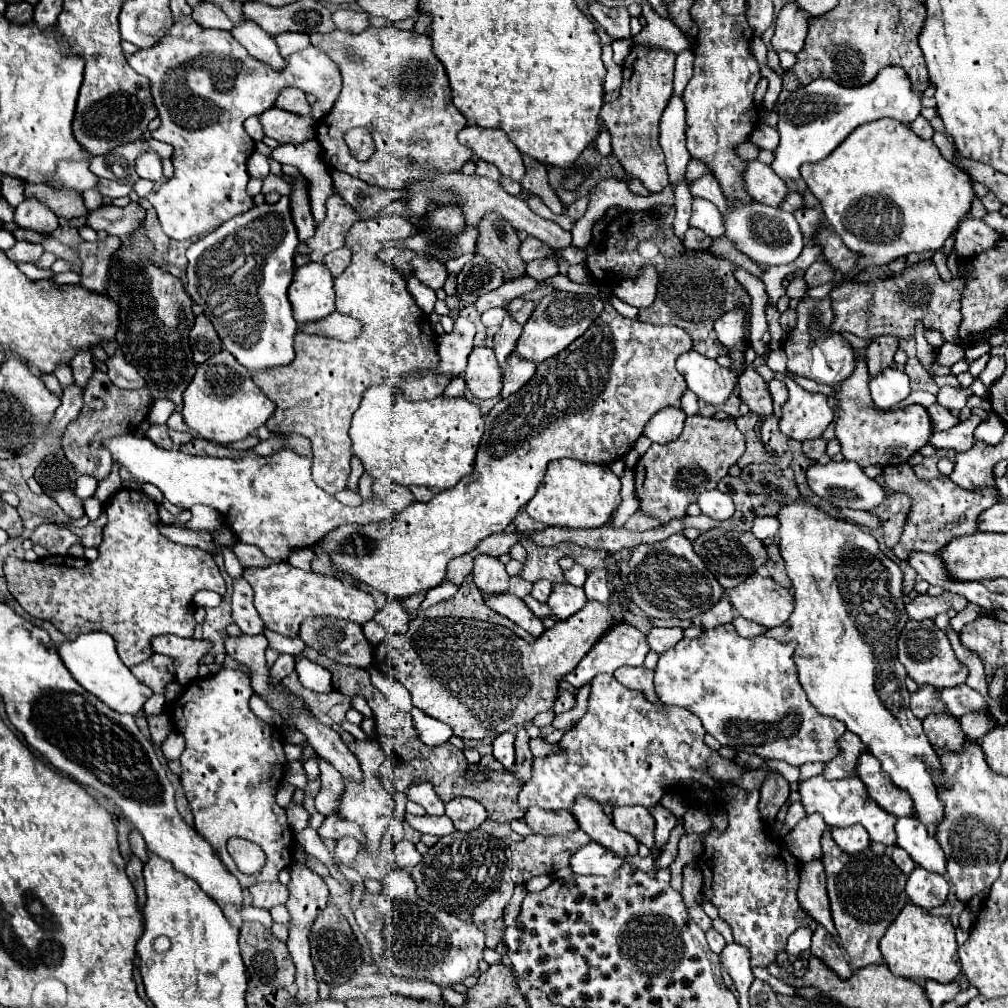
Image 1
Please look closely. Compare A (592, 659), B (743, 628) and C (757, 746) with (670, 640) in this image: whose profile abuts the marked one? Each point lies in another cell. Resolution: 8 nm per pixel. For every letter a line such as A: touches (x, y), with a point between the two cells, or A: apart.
A: touches (647, 642)
B: apart
C: touches (671, 646)

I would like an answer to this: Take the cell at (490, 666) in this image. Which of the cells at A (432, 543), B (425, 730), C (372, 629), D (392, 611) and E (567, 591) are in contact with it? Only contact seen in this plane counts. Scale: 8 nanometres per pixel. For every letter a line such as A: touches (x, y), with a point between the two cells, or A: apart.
A: apart
B: touches (435, 718)
C: touches (382, 641)
D: touches (401, 633)
E: touches (574, 613)

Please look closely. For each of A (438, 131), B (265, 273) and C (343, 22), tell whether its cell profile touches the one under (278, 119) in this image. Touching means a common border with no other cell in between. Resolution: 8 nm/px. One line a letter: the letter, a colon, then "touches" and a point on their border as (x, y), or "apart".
A: touches (315, 129)
B: apart
C: apart

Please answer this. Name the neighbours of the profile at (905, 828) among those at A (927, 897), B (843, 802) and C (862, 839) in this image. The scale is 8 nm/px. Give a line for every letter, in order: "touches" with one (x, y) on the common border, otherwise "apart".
A: touches (930, 870)
B: touches (895, 832)
C: apart

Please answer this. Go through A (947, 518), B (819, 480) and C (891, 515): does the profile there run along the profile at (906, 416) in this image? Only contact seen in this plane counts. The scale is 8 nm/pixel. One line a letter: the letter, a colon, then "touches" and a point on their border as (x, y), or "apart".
A: touches (895, 464)
B: touches (854, 462)
C: apart

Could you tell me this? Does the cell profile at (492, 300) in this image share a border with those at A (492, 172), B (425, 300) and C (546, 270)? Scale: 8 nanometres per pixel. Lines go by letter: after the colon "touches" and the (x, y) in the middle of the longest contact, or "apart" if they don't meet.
A: apart
B: apart
C: touches (532, 278)

